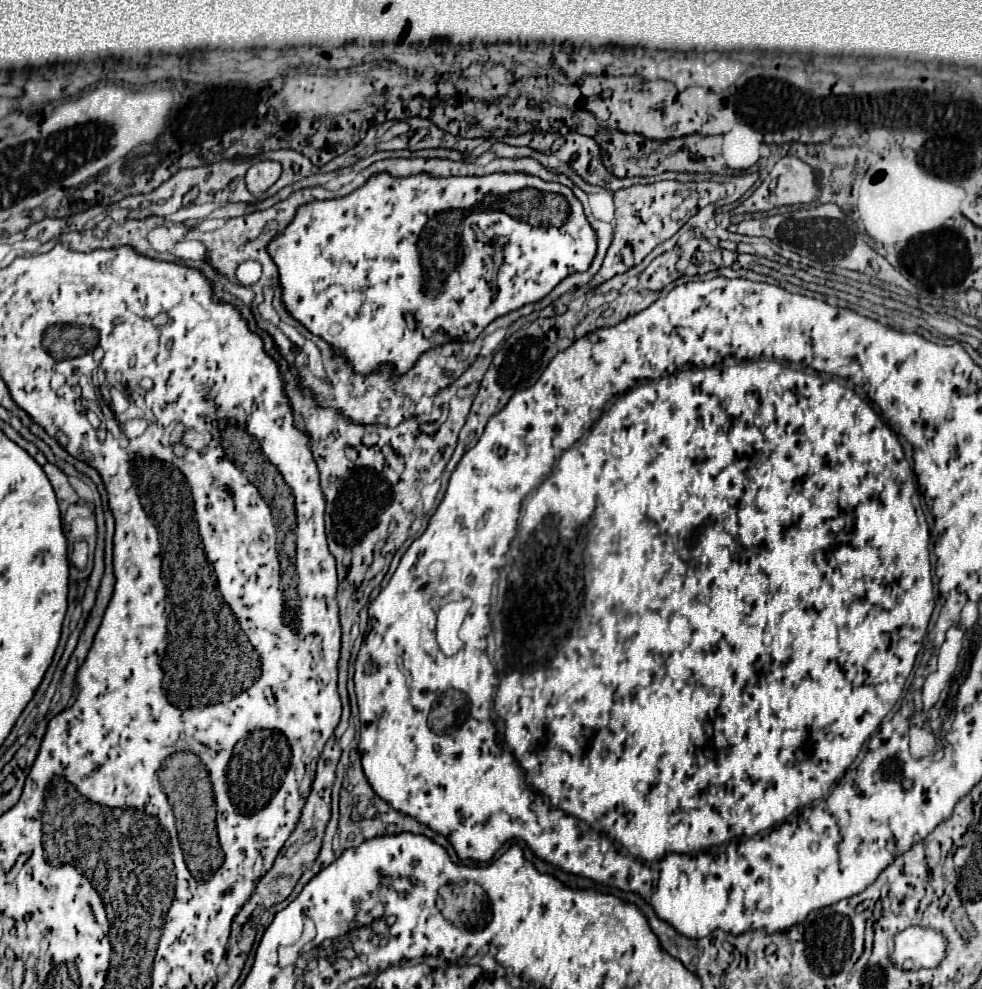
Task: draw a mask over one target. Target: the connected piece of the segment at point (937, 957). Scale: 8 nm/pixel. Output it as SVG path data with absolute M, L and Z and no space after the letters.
M911 926L895 936L891 960L903 970L937 968L947 952L947 940L941 932L921 926Z

